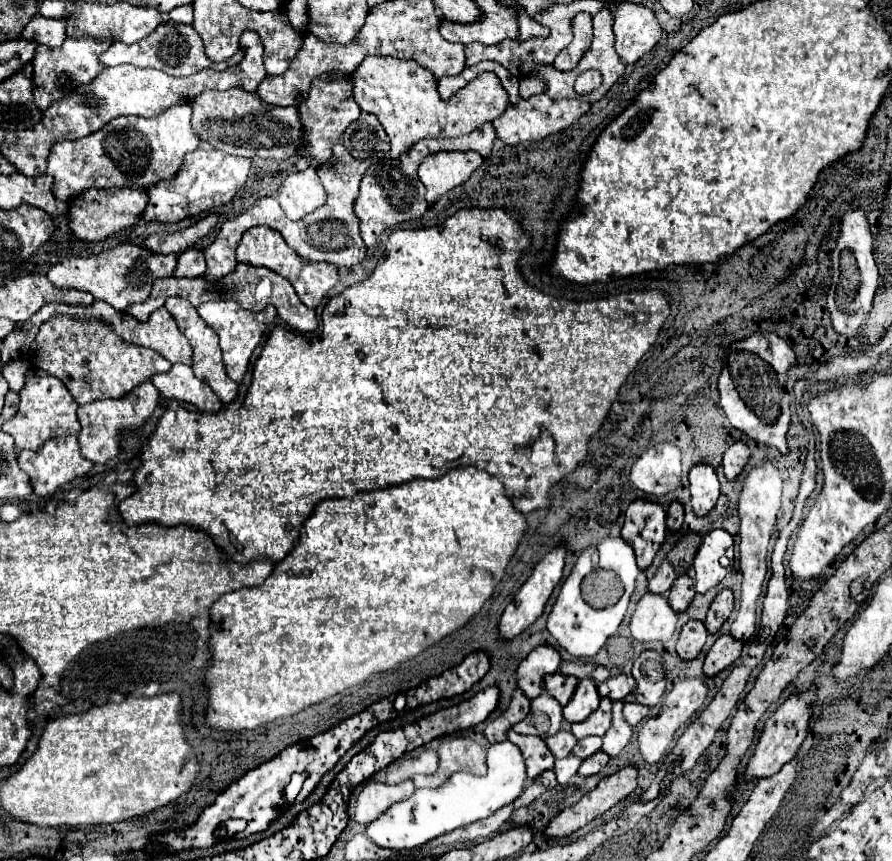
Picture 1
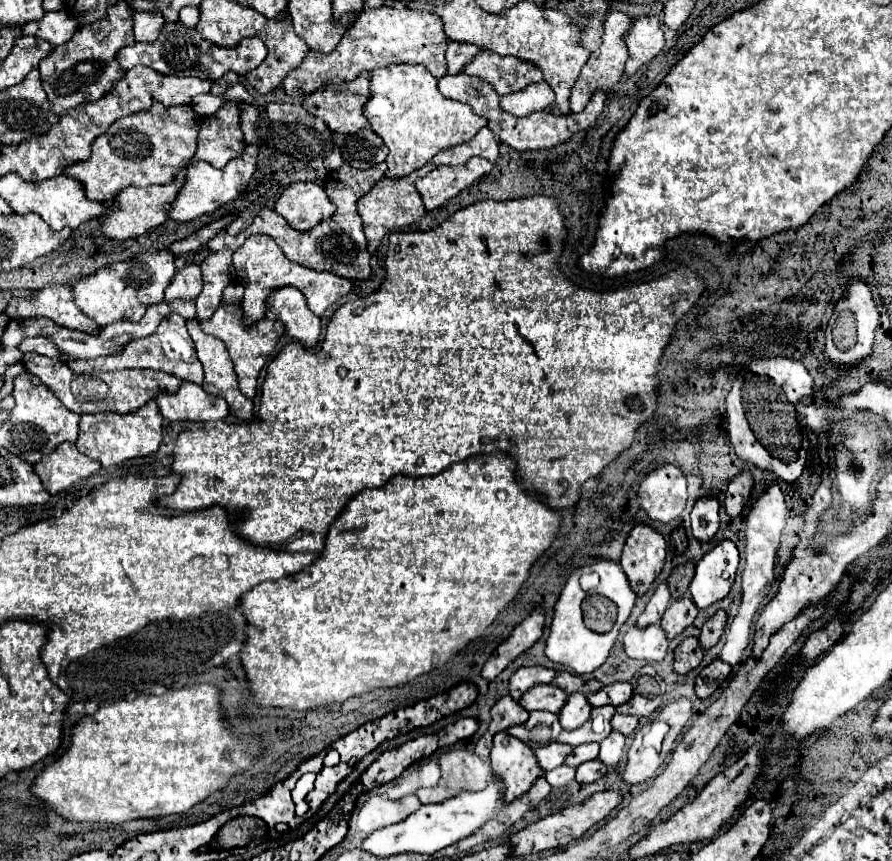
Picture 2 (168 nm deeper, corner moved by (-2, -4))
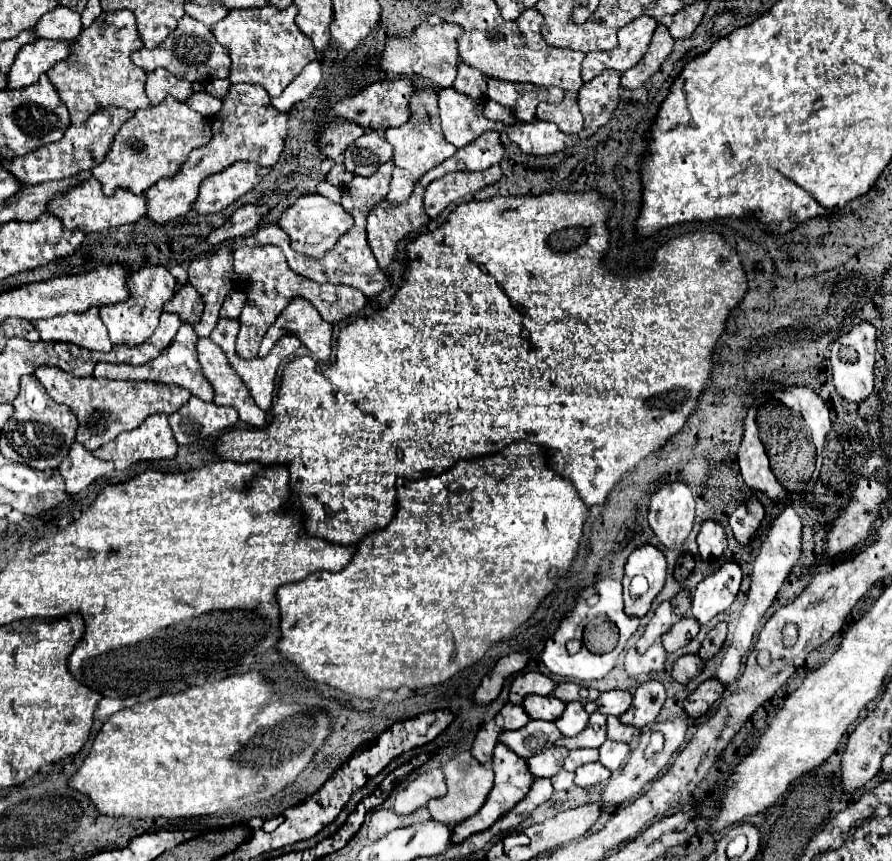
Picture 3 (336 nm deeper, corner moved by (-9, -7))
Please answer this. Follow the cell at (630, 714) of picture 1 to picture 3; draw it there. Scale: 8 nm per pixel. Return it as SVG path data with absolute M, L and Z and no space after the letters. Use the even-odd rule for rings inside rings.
M612 715L606 717L606 727L608 727L606 737L612 739L612 741L622 741L622 743L630 743L630 741L632 741L632 735L634 735L634 731L636 731L636 729L632 729L630 725L620 723L618 717L612 717Z

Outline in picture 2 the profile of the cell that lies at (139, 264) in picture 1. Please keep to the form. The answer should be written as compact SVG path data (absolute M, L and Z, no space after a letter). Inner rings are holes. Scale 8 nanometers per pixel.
M153 250L141 252L125 262L113 262L109 266L99 268L95 274L75 278L69 288L73 292L75 304L97 322L99 328L121 320L141 320L145 308L153 302L163 302L163 292L169 286L175 274L175 256L169 250Z

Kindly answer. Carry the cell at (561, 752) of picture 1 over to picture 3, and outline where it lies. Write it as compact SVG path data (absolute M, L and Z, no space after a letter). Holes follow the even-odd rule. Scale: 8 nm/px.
M552 747L542 753L532 755L530 759L526 759L526 763L528 763L528 769L534 777L554 777L562 769L566 755L568 755L568 749Z

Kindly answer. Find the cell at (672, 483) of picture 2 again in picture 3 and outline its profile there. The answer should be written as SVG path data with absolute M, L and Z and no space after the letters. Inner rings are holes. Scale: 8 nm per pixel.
M684 483L662 485L650 501L648 523L666 549L684 545L694 523L694 497Z

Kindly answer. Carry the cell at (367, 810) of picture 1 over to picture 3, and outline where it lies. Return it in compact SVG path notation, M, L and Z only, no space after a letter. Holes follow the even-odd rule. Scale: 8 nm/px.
M420 807L416 813L410 815L398 815L392 809L372 809L370 817L368 817L368 839L370 841L378 841L380 837L384 837L388 831L400 829L400 827L410 827L414 823L422 823L432 819L426 807Z

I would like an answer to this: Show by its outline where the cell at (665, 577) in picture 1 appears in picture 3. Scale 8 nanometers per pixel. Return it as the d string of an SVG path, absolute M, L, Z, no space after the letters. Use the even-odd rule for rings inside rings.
M670 601L660 603L660 607L656 609L652 621L648 623L644 635L638 639L638 643L636 643L636 651L638 651L638 653L644 653L644 651L646 651L658 637L662 637L666 631L670 631L674 623L676 623L676 615L672 613Z

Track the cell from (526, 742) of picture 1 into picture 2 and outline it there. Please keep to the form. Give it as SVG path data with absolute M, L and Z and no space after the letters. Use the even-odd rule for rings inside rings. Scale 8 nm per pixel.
M501 732L497 738L493 738L491 764L495 776L505 782L505 800L523 796L529 792L533 782L543 776L533 750L507 732Z

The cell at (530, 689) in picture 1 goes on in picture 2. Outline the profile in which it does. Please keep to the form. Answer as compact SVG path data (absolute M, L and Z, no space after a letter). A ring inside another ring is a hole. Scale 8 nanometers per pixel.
M523 666L519 668L511 680L509 680L509 694L513 700L521 700L521 696L537 686L537 684L551 684L555 680L557 672L551 670L551 668L545 668L545 666Z

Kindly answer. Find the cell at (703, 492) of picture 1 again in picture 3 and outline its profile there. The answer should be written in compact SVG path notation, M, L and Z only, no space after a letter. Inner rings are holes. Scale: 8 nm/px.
M704 521L698 533L698 555L702 561L712 561L722 557L726 551L726 533L722 525Z

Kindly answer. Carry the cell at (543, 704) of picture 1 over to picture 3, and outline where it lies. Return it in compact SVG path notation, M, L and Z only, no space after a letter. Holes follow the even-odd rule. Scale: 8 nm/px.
M528 721L522 729L516 731L504 731L498 735L498 741L504 743L508 749L512 749L518 757L528 759L534 753L540 753L554 745L554 741L562 733L556 729L554 723L548 721Z

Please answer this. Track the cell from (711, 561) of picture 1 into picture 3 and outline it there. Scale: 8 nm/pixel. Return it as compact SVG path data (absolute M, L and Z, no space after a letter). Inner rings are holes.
M724 563L714 575L698 583L698 589L692 597L692 617L706 625L714 615L726 611L740 589L742 571L736 563Z

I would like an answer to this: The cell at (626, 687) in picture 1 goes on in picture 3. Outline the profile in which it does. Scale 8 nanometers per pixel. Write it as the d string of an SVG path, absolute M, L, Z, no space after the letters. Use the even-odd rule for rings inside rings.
M606 691L600 693L600 697L596 701L588 701L584 703L586 713L604 713L604 715L614 715L620 717L622 713L628 711L628 707L632 705L632 693L630 691Z

